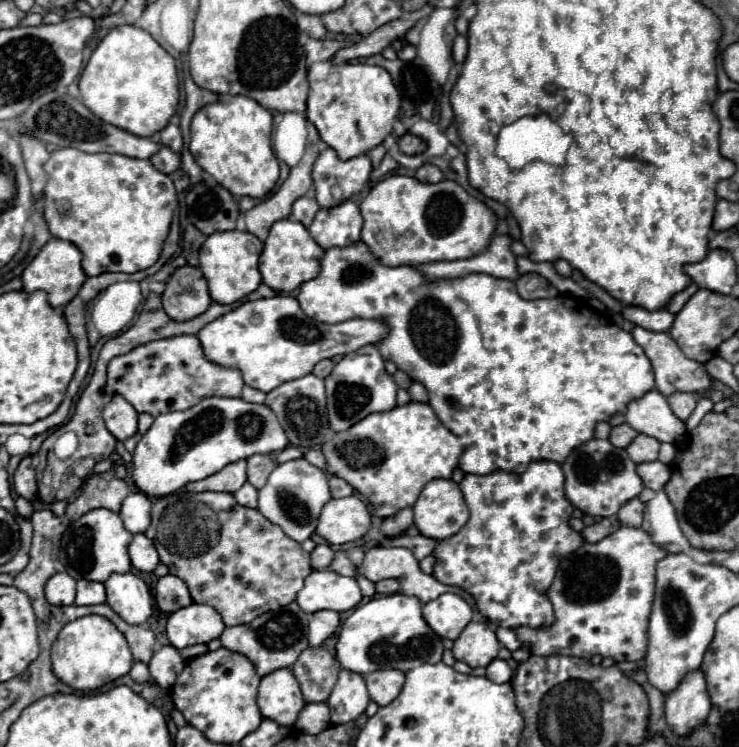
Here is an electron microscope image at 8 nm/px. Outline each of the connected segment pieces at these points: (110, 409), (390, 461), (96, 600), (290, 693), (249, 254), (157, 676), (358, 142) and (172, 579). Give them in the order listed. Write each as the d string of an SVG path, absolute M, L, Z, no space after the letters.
M119 394L103 410L103 420L107 430L117 438L125 440L137 432L137 410Z
M409 402L389 412L369 414L349 430L333 432L321 450L327 460L325 472L349 482L371 502L379 518L387 518L405 506L413 506L427 482L451 478L463 444L459 436L439 422L429 404Z
M89 580L77 582L75 606L95 606L103 602L105 602L105 586L101 582L89 582Z
M285 668L261 678L257 704L263 718L269 718L281 726L293 726L297 714L305 706L305 700L293 672Z
M225 232L211 234L201 252L199 252L199 268L207 278L209 294L219 304L233 304L249 296L261 284L261 274L257 268L259 256L263 252L263 242L249 232Z
M163 646L159 652L153 654L149 662L149 672L151 680L161 688L161 690L171 690L173 682L185 668L185 660L181 658L179 650L173 646Z
M345 62L341 66L333 66L331 72L337 78L335 82L311 82L305 114L317 128L321 140L333 148L341 160L349 160L367 154L393 132L393 122L399 114L401 98L385 68Z
M167 574L167 576L159 578L159 582L157 582L155 602L161 612L171 614L175 610L189 606L193 600L191 600L191 594L189 594L185 582L181 582L181 578L177 578L173 574Z

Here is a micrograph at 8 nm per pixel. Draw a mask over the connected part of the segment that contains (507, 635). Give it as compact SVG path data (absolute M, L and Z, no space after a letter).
M495 628L495 634L497 634L497 638L499 638L499 642L503 644L503 646L507 646L511 652L513 650L529 650L529 646L525 646L523 642L519 642L519 638L517 638L517 634L513 632L513 630L505 630L505 628Z

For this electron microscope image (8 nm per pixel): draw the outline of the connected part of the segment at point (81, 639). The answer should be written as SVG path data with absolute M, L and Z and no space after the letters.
M83 616L69 622L51 646L53 674L73 690L93 692L125 676L133 666L133 656L125 636L103 616Z

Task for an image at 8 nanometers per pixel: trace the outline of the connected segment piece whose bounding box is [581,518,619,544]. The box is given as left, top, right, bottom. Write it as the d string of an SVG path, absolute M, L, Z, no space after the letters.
M605 518L605 520L601 520L601 522L593 524L593 526L587 526L581 534L585 536L587 542L595 544L595 542L599 542L601 538L609 536L609 534L611 534L613 530L617 530L617 528L619 528L619 520L617 520L617 518Z

